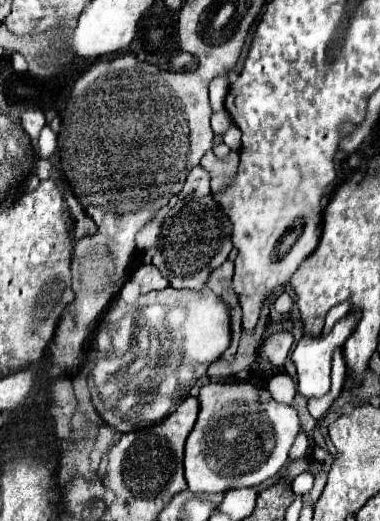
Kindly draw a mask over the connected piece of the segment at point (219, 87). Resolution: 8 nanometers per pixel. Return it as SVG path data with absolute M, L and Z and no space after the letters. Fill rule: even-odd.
M218 75L210 81L210 105L214 111L222 111L224 109L224 99L228 93L228 75Z

